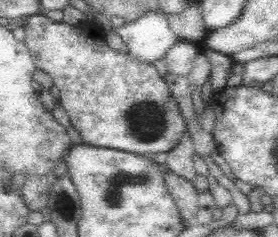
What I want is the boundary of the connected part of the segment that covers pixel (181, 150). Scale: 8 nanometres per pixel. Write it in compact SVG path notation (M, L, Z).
M185 130L177 146L174 146L161 156L161 160L165 167L171 169L171 172L183 177L183 179L187 179L187 181L191 181L192 184L192 180L197 176L195 167L193 167L195 153L193 139Z

